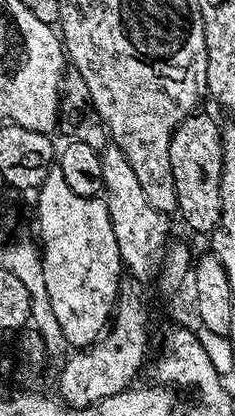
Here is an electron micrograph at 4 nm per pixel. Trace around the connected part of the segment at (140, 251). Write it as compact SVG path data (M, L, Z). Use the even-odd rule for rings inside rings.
M107 144L101 150L102 166L104 167L104 200L108 207L108 215L112 219L112 235L116 235L116 247L120 247L123 266L130 269L136 276L142 277L149 269L161 270L162 262L166 260L166 250L171 244L170 220L165 213L156 211L148 198L144 196L136 171L128 167L128 159L124 151L114 144Z

